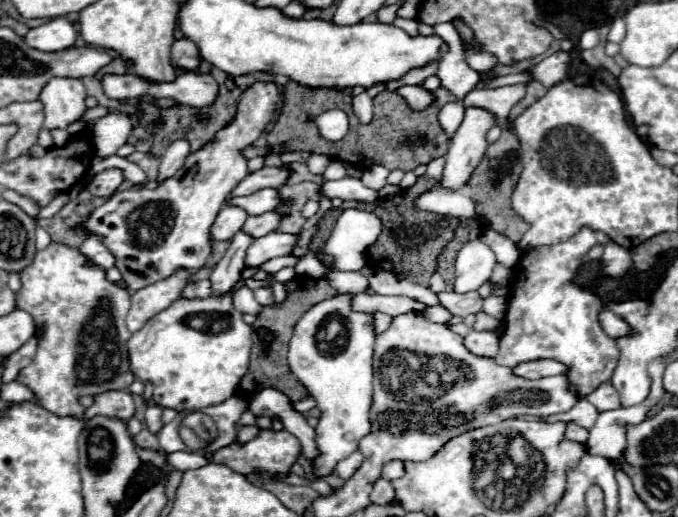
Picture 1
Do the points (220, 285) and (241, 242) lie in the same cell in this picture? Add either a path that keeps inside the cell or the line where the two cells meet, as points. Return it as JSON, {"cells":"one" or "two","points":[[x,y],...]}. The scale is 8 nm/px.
{"cells":"one","points":[[223,285],[222,270],[232,250]]}

